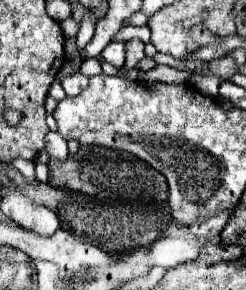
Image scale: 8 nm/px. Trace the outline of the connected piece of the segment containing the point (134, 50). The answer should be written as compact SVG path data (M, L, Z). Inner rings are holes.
M131 39L125 45L127 45L127 61L125 61L125 67L135 69L137 63L145 57L145 53L143 53L143 41L141 39Z

